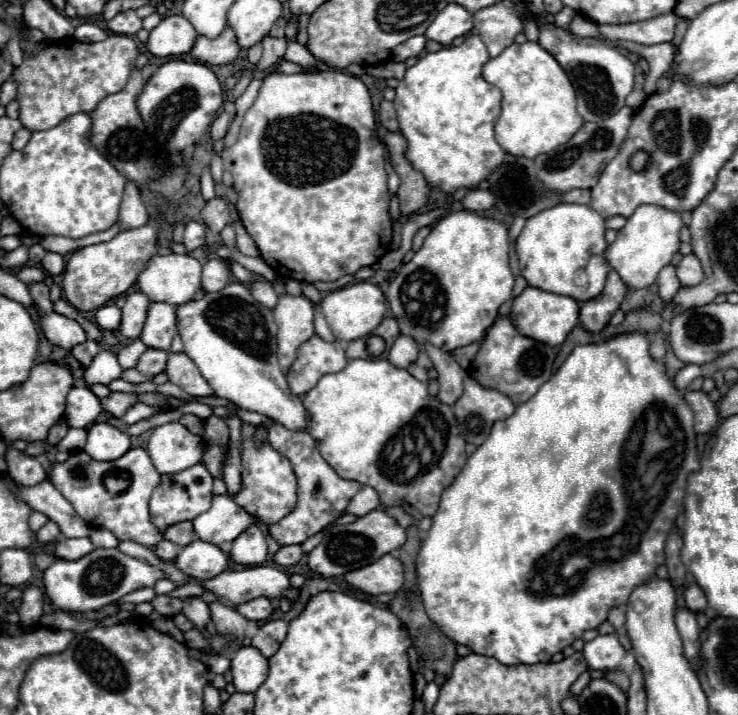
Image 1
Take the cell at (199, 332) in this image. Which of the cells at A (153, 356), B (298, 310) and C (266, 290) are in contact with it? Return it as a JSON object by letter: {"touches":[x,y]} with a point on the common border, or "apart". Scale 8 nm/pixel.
{"A":"apart","B":{"touches":[276,342]},"C":{"touches":[256,299]}}

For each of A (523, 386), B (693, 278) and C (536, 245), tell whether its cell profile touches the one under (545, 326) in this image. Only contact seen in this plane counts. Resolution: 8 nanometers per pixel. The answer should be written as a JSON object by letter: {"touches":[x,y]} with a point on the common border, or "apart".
{"A":{"touches":[530,336]},"B":"apart","C":{"touches":[554,293]}}

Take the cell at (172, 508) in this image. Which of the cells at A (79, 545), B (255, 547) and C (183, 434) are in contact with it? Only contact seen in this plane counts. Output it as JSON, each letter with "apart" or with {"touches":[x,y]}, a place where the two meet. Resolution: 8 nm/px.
{"A":"apart","B":"apart","C":{"touches":[182,470]}}

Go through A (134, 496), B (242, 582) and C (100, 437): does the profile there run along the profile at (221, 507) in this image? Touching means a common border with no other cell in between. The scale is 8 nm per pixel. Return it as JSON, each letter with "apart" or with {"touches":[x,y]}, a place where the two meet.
{"A":"apart","B":"apart","C":"apart"}

